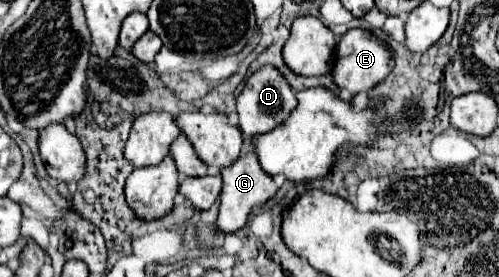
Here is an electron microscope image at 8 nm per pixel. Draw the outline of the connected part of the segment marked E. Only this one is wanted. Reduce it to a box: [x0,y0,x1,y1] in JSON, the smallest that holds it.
[332,28,392,94]

